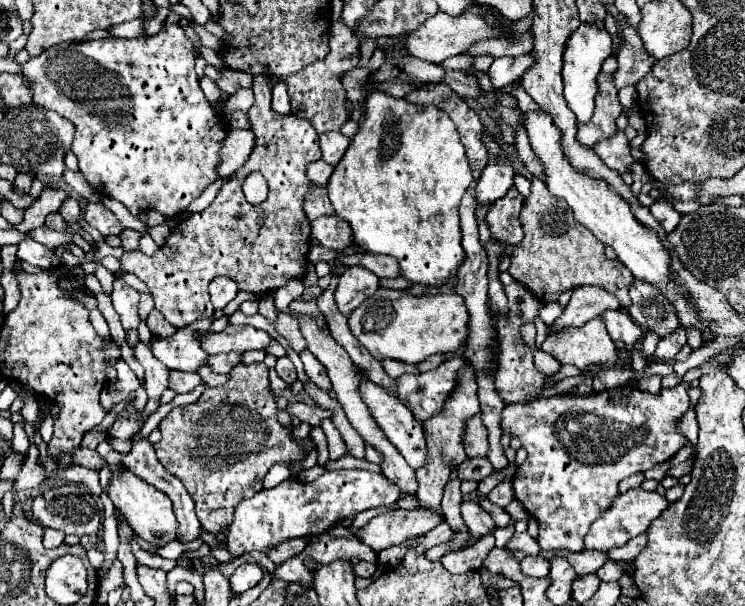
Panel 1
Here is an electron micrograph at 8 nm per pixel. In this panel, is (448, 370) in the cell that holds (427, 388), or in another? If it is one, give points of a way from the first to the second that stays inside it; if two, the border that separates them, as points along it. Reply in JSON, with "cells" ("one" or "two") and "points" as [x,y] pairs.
{"cells":"one","points":[[437,377]]}

